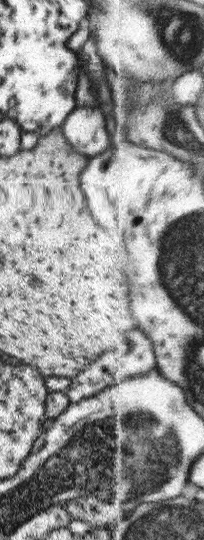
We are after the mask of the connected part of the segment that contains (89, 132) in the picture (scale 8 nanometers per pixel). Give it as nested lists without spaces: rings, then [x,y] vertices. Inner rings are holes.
[[[99,107],[74,108],[60,127],[70,149],[81,155],[103,153],[112,143],[113,133]]]

